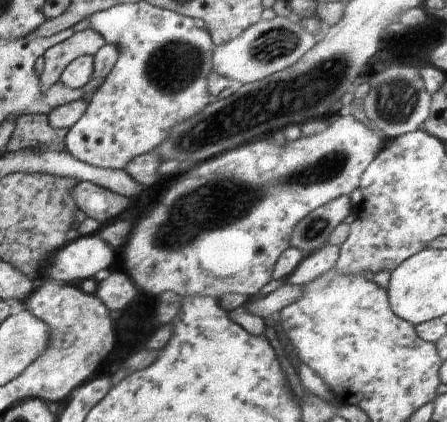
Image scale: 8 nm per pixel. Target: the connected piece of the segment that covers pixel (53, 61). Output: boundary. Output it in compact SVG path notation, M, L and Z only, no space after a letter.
M92 29L74 33L64 42L51 46L44 54L44 71L39 75L41 87L47 90L57 83L64 69L70 66L77 58L95 56L105 40Z

